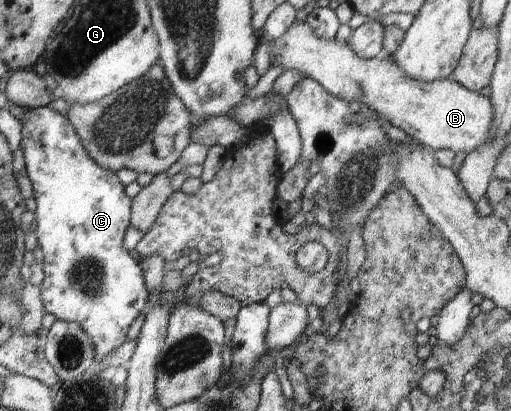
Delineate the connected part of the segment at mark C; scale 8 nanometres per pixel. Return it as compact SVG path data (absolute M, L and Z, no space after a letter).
M47 107L27 110L27 118L20 120L20 149L24 153L37 204L34 217L38 228L34 238L44 253L41 268L45 276L39 287L41 298L49 314L62 321L77 323L91 337L95 361L102 361L127 342L130 325L146 309L149 300L140 261L123 246L126 230L131 226L131 199L126 196L117 174L101 168L88 156L66 116Z

